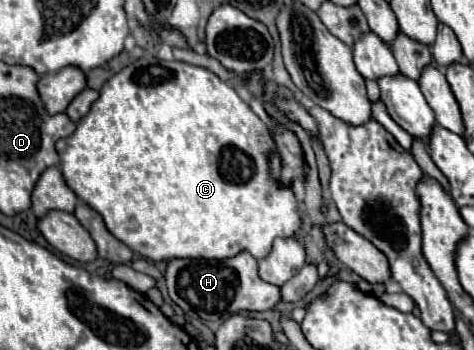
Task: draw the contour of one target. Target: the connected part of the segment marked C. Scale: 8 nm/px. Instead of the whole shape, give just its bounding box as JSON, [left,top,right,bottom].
[55,56,303,262]

